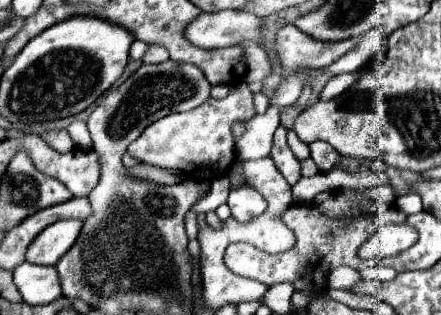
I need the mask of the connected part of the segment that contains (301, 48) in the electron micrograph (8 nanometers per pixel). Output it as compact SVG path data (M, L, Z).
M285 25L277 35L277 53L289 71L321 69L335 63L339 57L359 45L359 39L345 39L341 43L321 43L305 35L295 25Z

